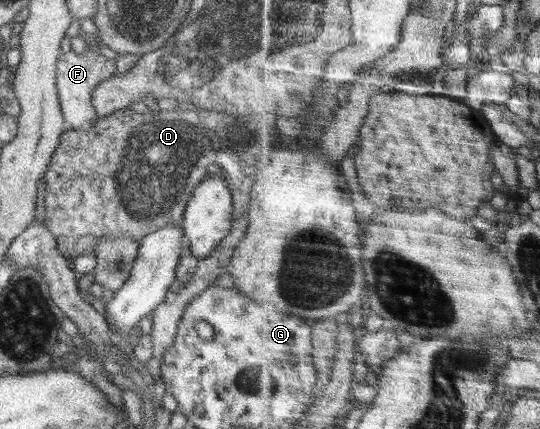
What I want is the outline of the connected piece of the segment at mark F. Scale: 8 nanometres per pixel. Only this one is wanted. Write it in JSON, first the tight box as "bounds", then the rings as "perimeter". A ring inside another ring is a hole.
{"bounds":[57,49,116,132],"perimeter":[[[86,49],[82,54],[73,50],[61,53],[57,60],[57,92],[62,108],[62,115],[66,123],[66,130],[76,132],[91,132],[99,120],[94,106],[92,106],[92,92],[98,84],[116,74],[115,59],[109,59],[96,50]]]}

